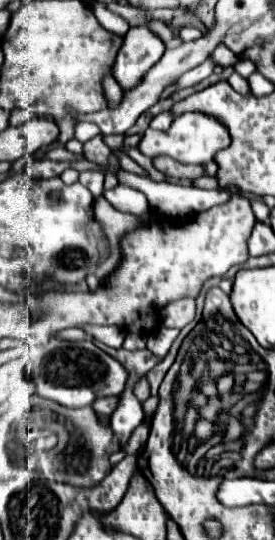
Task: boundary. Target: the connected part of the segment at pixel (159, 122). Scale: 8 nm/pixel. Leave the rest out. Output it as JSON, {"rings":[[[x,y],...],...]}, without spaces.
{"rings":[[[163,111],[163,113],[159,113],[157,117],[153,117],[153,121],[151,121],[149,127],[163,131],[163,129],[169,129],[169,125],[173,123],[173,119],[175,119],[175,117],[173,117],[169,111]]]}

